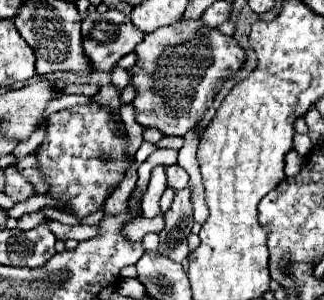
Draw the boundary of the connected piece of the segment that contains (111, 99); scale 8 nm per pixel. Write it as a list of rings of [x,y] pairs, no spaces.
[[[105,85],[99,89],[99,93],[93,97],[93,101],[97,103],[105,103],[107,107],[111,105],[113,111],[119,111],[119,105],[121,105],[121,91],[115,87],[115,85]]]

